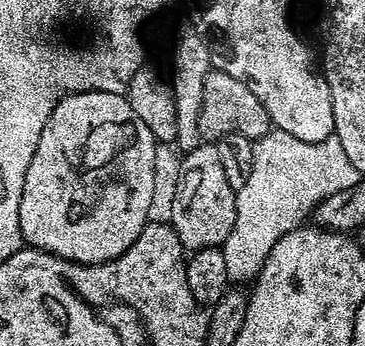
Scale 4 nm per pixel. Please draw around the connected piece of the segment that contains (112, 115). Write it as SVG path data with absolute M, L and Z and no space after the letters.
M69 93L56 103L56 107L48 115L48 121L40 131L40 143L32 155L32 163L28 163L28 171L24 179L24 191L20 199L20 231L23 242L27 246L43 249L49 253L55 253L69 261L75 261L80 265L100 265L105 261L112 261L124 255L132 243L144 231L144 227L151 220L150 208L154 205L154 172L158 169L158 149L152 131L144 127L144 123L138 121L138 117L132 111L130 102L121 93Z

